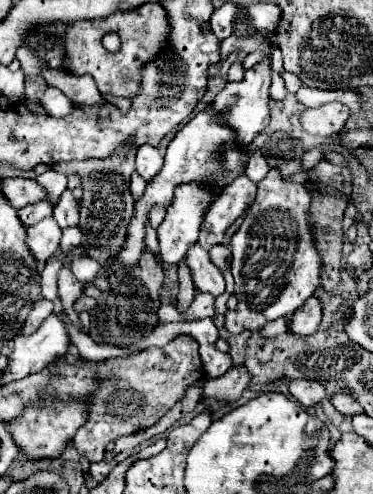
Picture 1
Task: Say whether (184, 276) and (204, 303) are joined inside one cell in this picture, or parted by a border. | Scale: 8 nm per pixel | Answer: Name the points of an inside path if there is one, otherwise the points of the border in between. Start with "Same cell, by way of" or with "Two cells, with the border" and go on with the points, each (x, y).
Two cells, with the border (176, 306), (179, 312), (185, 312), (185, 310), (187, 310), (187, 308), (191, 306), (191, 302), (195, 300), (195, 294), (197, 294), (197, 291)

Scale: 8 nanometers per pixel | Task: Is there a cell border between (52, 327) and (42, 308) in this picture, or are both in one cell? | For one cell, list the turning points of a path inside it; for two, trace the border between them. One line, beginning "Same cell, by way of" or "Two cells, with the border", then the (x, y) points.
Two cells, with the border (22, 333), (24, 335), (34, 334), (34, 331), (37, 331), (37, 328), (39, 328), (39, 326), (41, 326), (41, 324), (53, 313)

